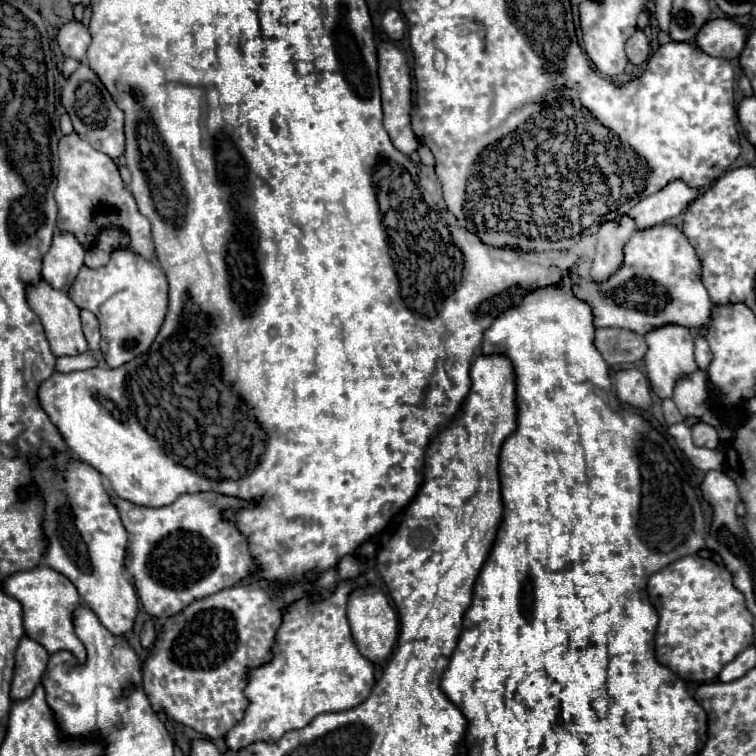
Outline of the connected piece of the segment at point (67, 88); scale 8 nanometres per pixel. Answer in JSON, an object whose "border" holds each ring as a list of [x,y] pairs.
{"border":[[[82,63],[80,69],[62,87],[62,105],[82,141],[90,143],[94,149],[106,153],[112,159],[124,153],[124,113],[116,107],[114,99],[88,65]]]}

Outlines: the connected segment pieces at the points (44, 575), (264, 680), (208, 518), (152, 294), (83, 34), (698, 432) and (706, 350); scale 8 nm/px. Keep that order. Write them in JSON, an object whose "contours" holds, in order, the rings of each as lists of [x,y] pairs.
{"contours":[[[[36,565],[34,569],[8,575],[2,581],[2,591],[22,603],[24,631],[28,637],[44,645],[48,653],[66,649],[72,651],[80,661],[84,661],[86,651],[82,641],[76,637],[74,623],[72,623],[72,611],[76,605],[80,605],[80,595],[68,577],[64,577],[62,573],[54,571],[48,565]]],[[[370,569],[356,581],[340,583],[336,591],[320,603],[304,599],[286,609],[282,627],[278,629],[276,643],[272,647],[274,657],[250,673],[248,687],[244,689],[250,705],[244,719],[226,735],[226,745],[230,749],[238,751],[254,741],[272,743],[286,731],[306,727],[320,713],[352,709],[366,697],[362,687],[368,687],[370,695],[376,681],[374,663],[360,655],[354,645],[346,619],[346,601],[354,587],[372,583],[374,579],[376,571]]],[[[212,491],[180,495],[166,507],[138,507],[144,515],[138,523],[130,519],[134,503],[118,497],[114,501],[120,509],[124,527],[128,529],[128,573],[132,575],[142,607],[150,617],[168,619],[172,613],[180,613],[184,605],[238,585],[258,571],[254,557],[248,551],[248,539],[238,531],[234,521],[224,517],[228,511],[254,507],[256,499],[244,501]]],[[[124,249],[112,253],[104,267],[88,269],[84,265],[70,285],[68,295],[80,309],[88,309],[96,315],[100,323],[100,347],[104,359],[110,367],[120,367],[142,355],[156,339],[166,315],[168,281],[156,263]]],[[[70,21],[58,31],[58,47],[64,57],[72,57],[76,61],[86,61],[86,49],[90,45],[90,33],[82,23]]],[[[696,423],[694,429],[692,429],[692,435],[694,435],[694,441],[696,445],[700,447],[708,447],[708,449],[716,449],[720,445],[720,439],[718,439],[718,433],[712,425],[708,423]]],[[[698,337],[694,343],[696,343],[696,363],[698,363],[698,369],[702,369],[706,373],[710,361],[712,361],[712,351],[710,351],[710,347],[708,347],[704,337]]]]}

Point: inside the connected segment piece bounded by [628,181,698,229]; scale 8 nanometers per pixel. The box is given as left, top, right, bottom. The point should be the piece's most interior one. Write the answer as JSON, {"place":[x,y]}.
{"place":[654,210]}

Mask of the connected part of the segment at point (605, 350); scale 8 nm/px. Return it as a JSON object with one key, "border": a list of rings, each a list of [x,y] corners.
{"border":[[[596,329],[594,343],[608,365],[636,363],[648,351],[644,335],[626,329]]]}

